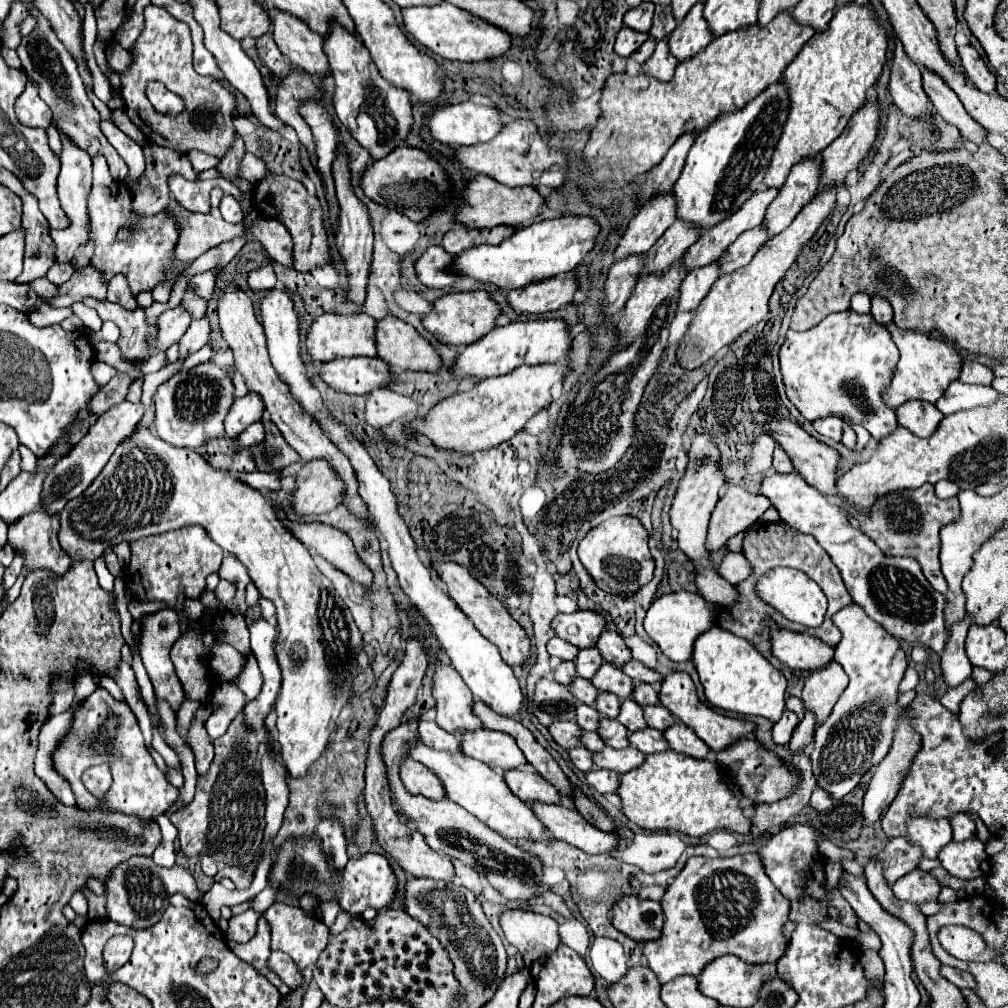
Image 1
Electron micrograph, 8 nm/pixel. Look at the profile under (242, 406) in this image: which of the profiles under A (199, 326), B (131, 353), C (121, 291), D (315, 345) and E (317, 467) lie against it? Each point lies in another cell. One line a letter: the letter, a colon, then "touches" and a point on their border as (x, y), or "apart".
A: apart
B: apart
C: apart
D: apart
E: apart

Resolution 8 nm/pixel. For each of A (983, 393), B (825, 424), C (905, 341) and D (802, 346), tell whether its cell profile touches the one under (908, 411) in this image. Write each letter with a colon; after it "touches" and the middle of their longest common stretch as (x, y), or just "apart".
A: touches (939, 409)
B: apart
C: touches (916, 398)
D: touches (896, 416)

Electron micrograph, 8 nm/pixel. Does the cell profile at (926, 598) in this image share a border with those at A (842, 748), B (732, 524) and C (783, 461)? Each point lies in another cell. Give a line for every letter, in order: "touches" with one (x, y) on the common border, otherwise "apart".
A: touches (876, 621)
B: touches (766, 497)
C: touches (781, 472)

